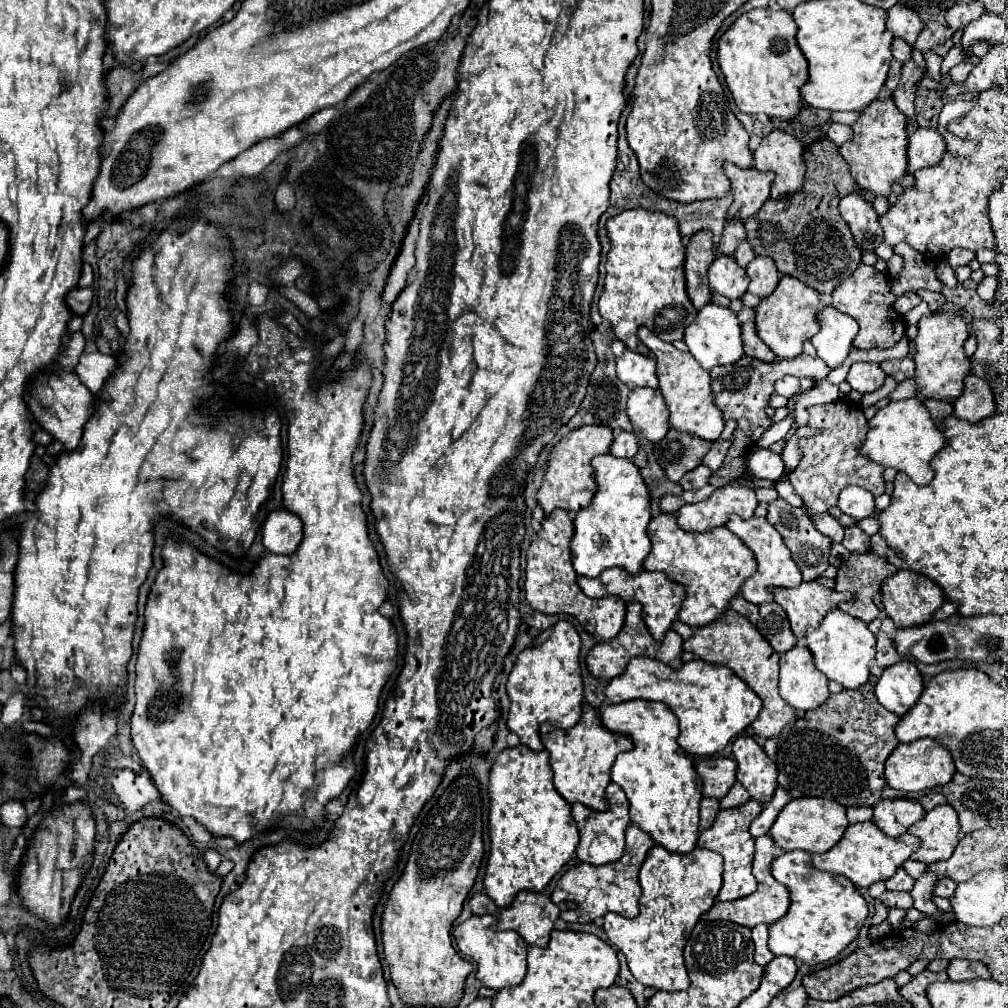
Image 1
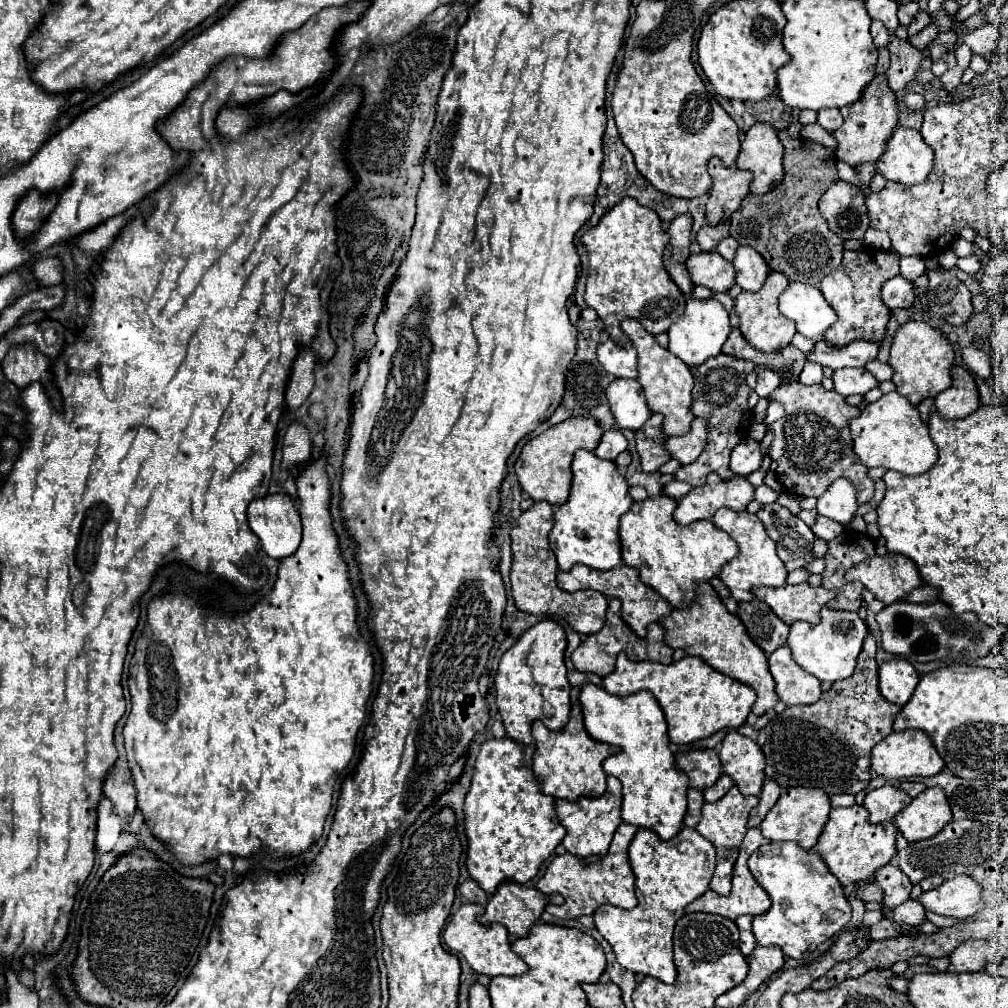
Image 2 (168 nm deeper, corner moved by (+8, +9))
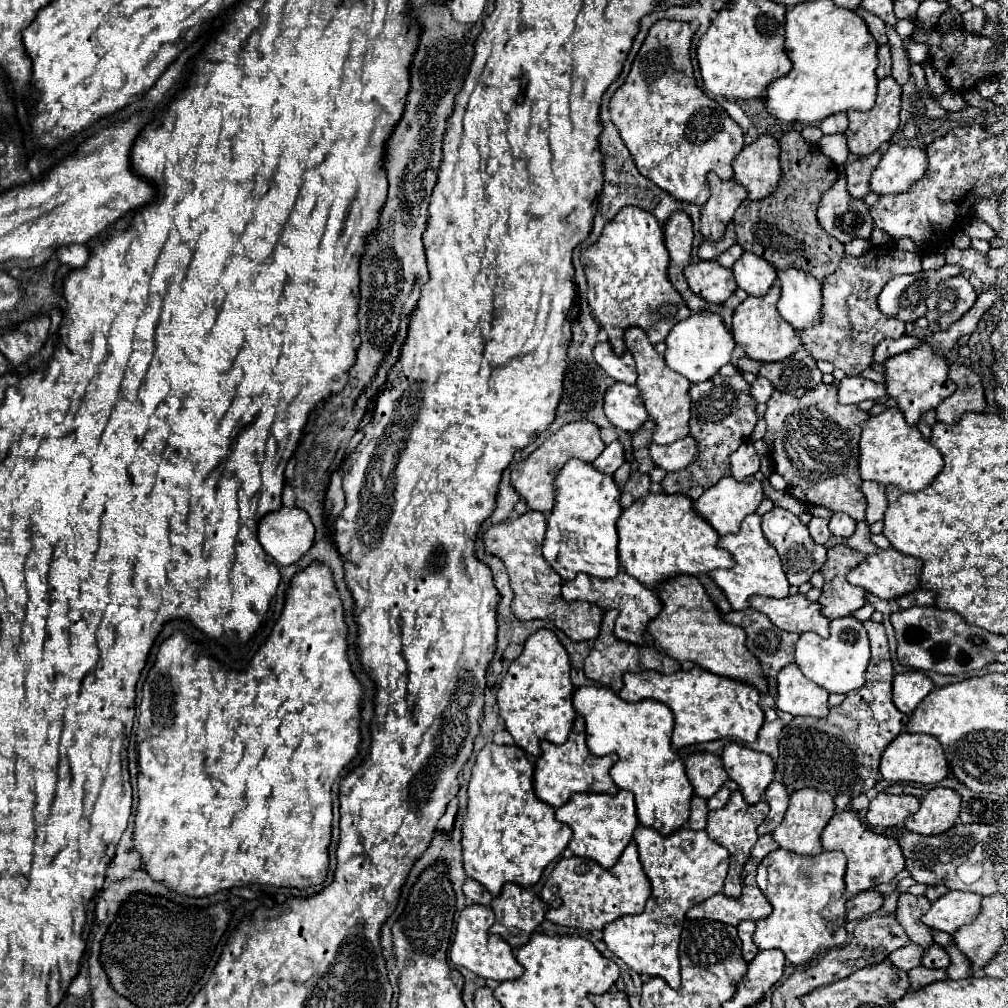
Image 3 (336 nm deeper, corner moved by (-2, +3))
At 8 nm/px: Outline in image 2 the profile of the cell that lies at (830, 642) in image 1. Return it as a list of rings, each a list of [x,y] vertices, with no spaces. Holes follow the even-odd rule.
[[[824,607],[820,611],[818,625],[812,625],[806,621],[792,623],[790,635],[788,635],[788,647],[792,649],[792,655],[802,669],[812,673],[820,681],[834,683],[838,679],[846,679],[852,675],[852,671],[856,667],[858,653],[862,651],[862,641],[866,635],[868,635],[868,627],[858,617],[858,613],[836,611],[836,609]]]

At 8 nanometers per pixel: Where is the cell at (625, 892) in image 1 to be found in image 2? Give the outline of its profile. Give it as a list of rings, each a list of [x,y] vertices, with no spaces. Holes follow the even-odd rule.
[[[620,823],[606,857],[580,859],[572,853],[556,855],[536,887],[544,895],[560,893],[564,897],[564,905],[562,907],[546,907],[546,911],[560,919],[578,919],[582,915],[592,915],[604,903],[610,903],[610,905],[616,905],[622,909],[636,907],[638,901],[634,895],[634,873],[632,873],[632,867],[628,861],[628,845],[634,839],[636,831],[638,829],[634,825]]]

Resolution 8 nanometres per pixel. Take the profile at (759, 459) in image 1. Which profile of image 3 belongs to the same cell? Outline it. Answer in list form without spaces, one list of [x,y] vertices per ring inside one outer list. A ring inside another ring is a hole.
[[[742,443],[738,451],[730,455],[730,465],[732,465],[732,477],[736,481],[742,481],[750,475],[754,475],[760,469],[760,459],[752,447],[752,443]]]

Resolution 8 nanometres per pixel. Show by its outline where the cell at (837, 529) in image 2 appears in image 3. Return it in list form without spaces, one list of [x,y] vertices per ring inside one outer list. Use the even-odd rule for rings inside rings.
[[[812,517],[810,523],[808,523],[808,531],[810,531],[810,537],[824,545],[828,539],[830,539],[830,529],[828,529],[828,519],[820,519],[820,517]]]

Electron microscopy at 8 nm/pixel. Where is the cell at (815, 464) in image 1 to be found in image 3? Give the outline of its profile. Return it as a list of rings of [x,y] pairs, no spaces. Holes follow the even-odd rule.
[[[820,383],[802,397],[774,391],[766,403],[766,435],[774,471],[788,483],[788,493],[810,505],[824,505],[832,511],[848,513],[854,521],[864,521],[866,497],[858,477],[858,437],[860,423],[870,415],[856,405],[840,405],[836,387]]]

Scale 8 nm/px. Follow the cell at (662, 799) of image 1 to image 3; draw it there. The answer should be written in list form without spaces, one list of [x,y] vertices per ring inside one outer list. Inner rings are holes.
[[[602,685],[578,687],[572,695],[572,703],[576,713],[586,721],[586,745],[590,753],[598,757],[610,753],[618,755],[612,767],[612,779],[618,789],[634,793],[640,823],[662,835],[684,827],[694,793],[680,757],[672,751],[670,733],[674,729],[674,715],[670,709],[654,699],[626,703],[610,687]]]

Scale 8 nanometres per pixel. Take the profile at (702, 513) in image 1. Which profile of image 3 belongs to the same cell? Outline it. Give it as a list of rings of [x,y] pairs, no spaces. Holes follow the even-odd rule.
[[[722,477],[714,487],[706,489],[704,495],[694,503],[694,509],[708,521],[720,535],[736,533],[740,529],[740,523],[746,515],[754,513],[758,505],[762,503],[764,493],[762,493],[762,483],[756,481],[754,477],[746,477],[744,481],[736,481],[734,477]]]

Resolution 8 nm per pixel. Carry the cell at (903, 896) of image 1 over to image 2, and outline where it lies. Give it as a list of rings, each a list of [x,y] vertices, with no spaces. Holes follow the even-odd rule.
[[[860,883],[858,885],[858,897],[866,903],[882,903],[884,891],[876,883]]]

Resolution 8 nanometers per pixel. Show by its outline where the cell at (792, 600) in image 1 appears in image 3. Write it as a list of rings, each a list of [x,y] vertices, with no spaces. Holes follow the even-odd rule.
[[[790,595],[786,599],[770,599],[770,597],[750,597],[750,607],[768,615],[770,621],[784,629],[794,633],[806,633],[814,631],[820,637],[828,637],[828,625],[830,621],[822,617],[818,603],[810,603],[804,595]]]

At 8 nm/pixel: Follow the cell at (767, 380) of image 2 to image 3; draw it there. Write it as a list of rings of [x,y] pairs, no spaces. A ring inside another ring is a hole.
[[[756,377],[756,381],[750,385],[750,395],[756,403],[766,403],[770,399],[772,391],[774,391],[774,387],[764,377]]]

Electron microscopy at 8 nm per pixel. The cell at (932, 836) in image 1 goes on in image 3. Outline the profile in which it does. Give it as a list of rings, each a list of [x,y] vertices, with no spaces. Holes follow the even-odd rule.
[[[934,787],[922,799],[920,809],[904,821],[904,827],[922,835],[948,831],[960,813],[960,795],[948,787]]]

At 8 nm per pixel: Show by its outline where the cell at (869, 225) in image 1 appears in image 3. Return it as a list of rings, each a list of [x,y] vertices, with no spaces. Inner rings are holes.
[[[842,169],[838,171],[836,183],[822,195],[816,217],[820,227],[840,243],[848,243],[852,239],[870,239],[874,227],[868,205],[862,199],[850,197]]]

